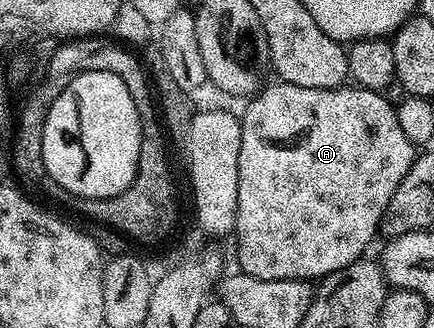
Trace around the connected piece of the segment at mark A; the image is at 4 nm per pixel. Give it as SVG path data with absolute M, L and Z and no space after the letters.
M283 82L269 83L261 87L255 96L247 101L248 109L242 112L240 129L242 146L238 150L238 210L236 211L236 260L240 263L239 271L256 279L300 279L311 282L319 281L331 272L342 270L365 255L368 243L381 231L382 221L388 210L388 203L394 198L394 190L406 178L410 166L418 155L417 145L406 138L398 123L396 104L388 101L387 95L355 86L339 88L311 88L294 86Z

